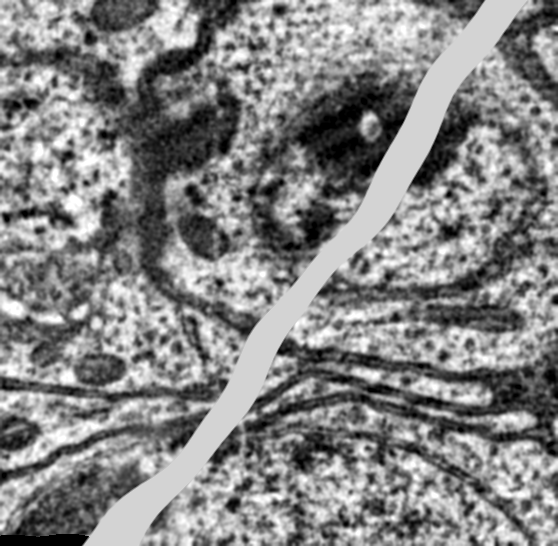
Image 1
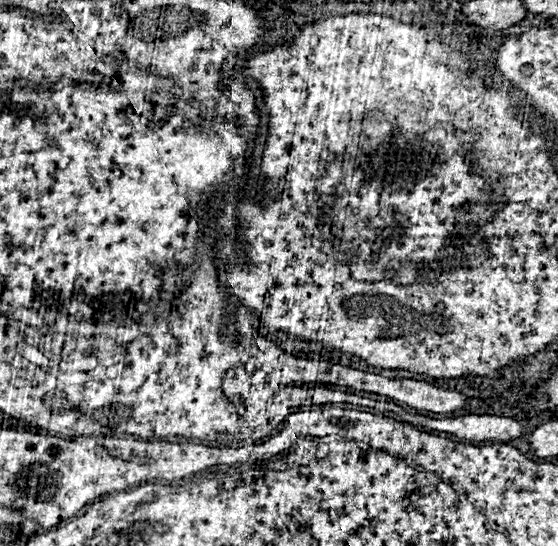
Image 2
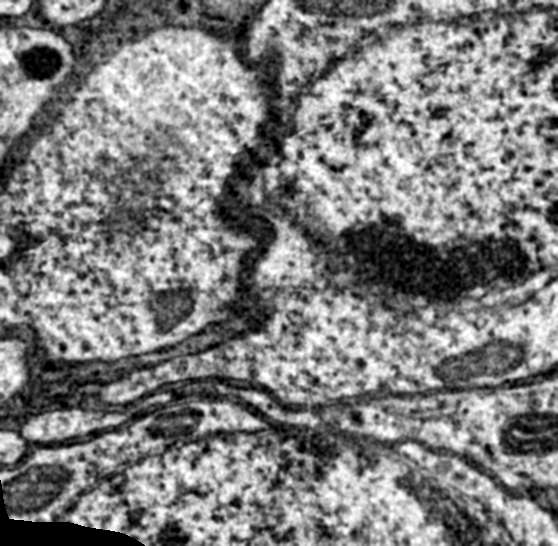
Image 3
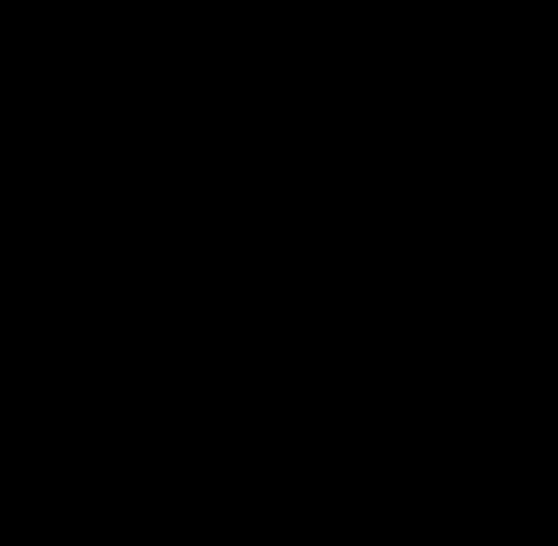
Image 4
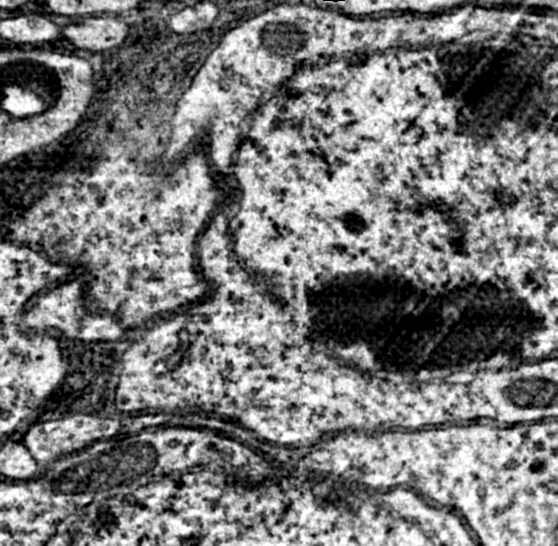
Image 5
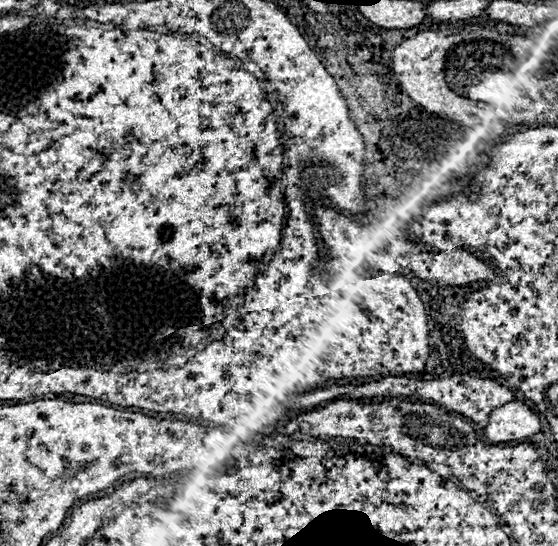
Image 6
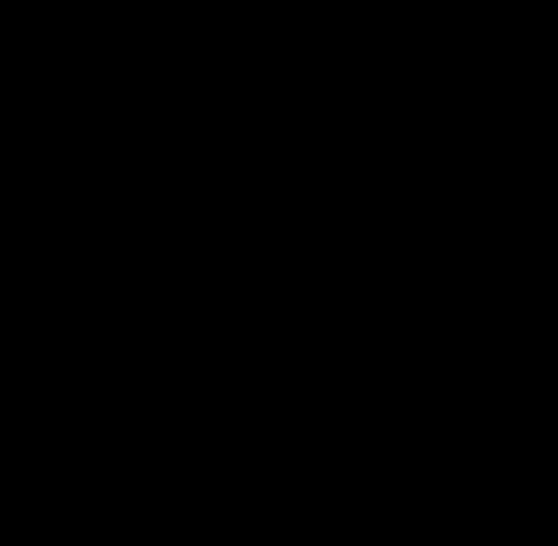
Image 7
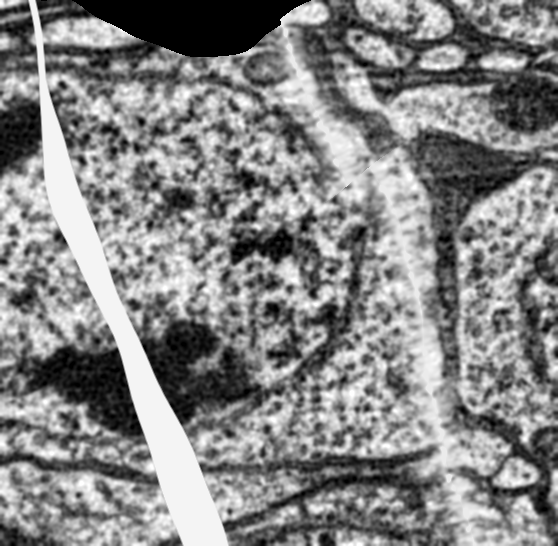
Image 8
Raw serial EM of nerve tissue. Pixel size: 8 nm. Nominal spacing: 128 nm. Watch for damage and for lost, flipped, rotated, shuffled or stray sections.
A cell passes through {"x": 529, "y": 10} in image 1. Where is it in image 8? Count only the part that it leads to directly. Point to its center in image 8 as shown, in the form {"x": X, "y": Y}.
{"x": 375, "y": 50}

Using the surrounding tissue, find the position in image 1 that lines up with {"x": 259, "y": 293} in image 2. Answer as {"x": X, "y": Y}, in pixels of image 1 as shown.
{"x": 243, "y": 271}

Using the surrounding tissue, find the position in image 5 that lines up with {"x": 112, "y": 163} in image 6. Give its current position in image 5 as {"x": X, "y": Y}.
{"x": 393, "y": 178}

